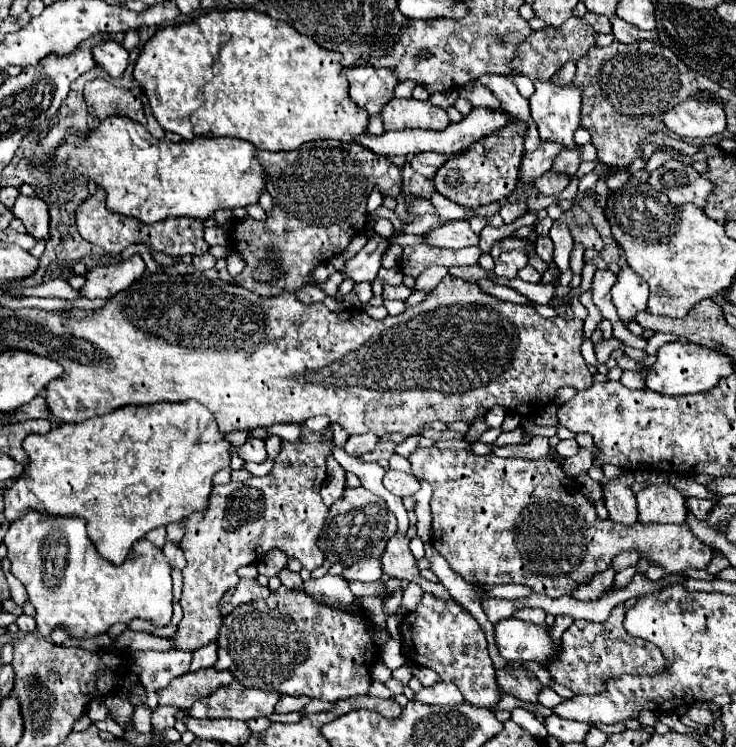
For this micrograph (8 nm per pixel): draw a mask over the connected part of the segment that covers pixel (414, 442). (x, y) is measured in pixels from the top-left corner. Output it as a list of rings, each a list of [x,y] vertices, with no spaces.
[[[420,435],[408,437],[402,444],[396,446],[395,452],[408,458],[417,449],[420,438]]]

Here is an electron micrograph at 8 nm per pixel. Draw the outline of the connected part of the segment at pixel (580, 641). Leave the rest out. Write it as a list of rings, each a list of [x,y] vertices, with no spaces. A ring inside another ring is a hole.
[[[616,605],[610,613],[610,617],[604,623],[592,623],[592,621],[574,621],[562,635],[562,649],[558,659],[548,667],[550,677],[568,687],[574,695],[598,695],[606,691],[606,681],[616,679],[624,673],[634,675],[654,675],[666,667],[666,661],[660,653],[660,649],[646,639],[632,637],[622,627],[624,609],[622,605]]]

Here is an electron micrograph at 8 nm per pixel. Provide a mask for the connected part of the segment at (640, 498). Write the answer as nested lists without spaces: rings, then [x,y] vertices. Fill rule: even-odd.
[[[648,485],[636,493],[640,523],[684,523],[686,507],[682,493],[670,485]]]

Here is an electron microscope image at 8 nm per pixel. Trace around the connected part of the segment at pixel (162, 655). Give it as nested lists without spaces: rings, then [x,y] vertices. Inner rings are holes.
[[[136,651],[132,653],[132,669],[136,669],[140,683],[144,685],[150,709],[158,707],[156,691],[168,687],[176,675],[188,673],[192,653],[186,651]]]

